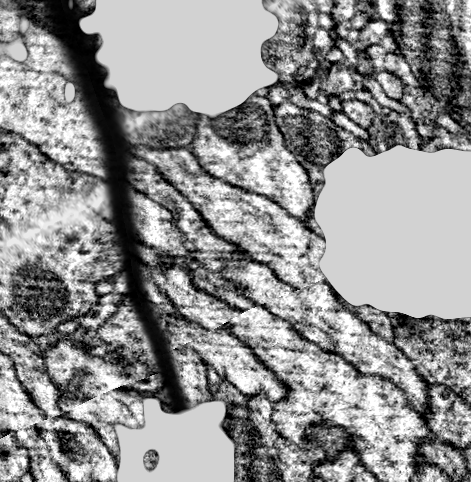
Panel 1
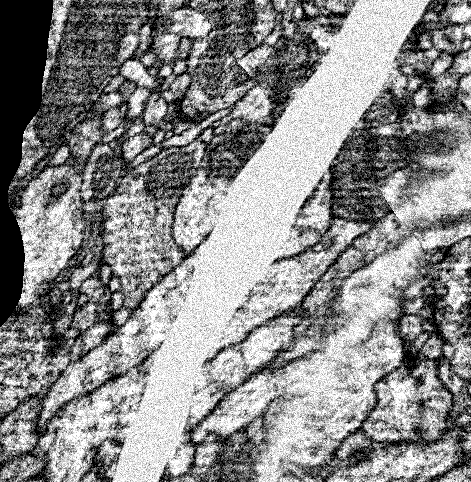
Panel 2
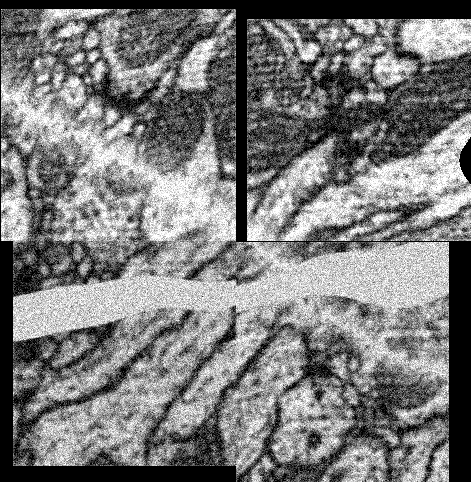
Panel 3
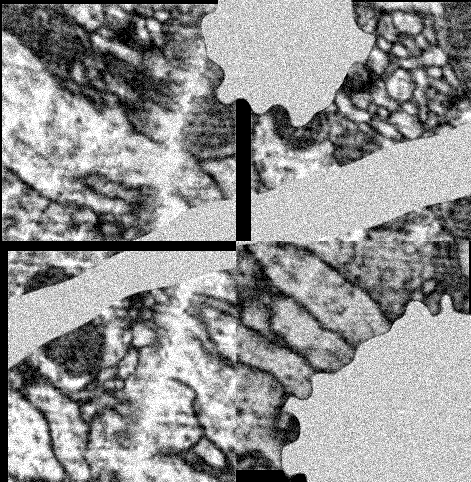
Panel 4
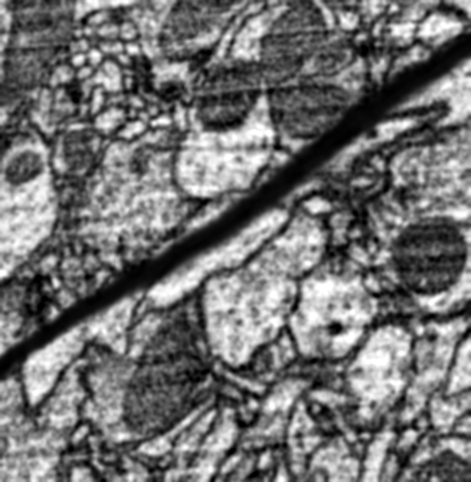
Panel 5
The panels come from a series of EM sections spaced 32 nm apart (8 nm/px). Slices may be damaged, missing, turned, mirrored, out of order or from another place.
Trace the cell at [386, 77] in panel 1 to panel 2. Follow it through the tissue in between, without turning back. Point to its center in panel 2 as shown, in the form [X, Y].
[112, 119]

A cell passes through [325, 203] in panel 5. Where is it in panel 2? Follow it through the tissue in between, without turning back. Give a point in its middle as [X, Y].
[391, 307]

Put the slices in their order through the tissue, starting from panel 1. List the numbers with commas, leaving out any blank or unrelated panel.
1, 2, 4, 3, 5

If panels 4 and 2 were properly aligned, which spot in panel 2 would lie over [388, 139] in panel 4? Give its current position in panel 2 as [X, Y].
[149, 159]

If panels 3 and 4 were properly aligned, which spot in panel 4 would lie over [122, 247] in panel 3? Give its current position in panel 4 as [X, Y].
[375, 286]

